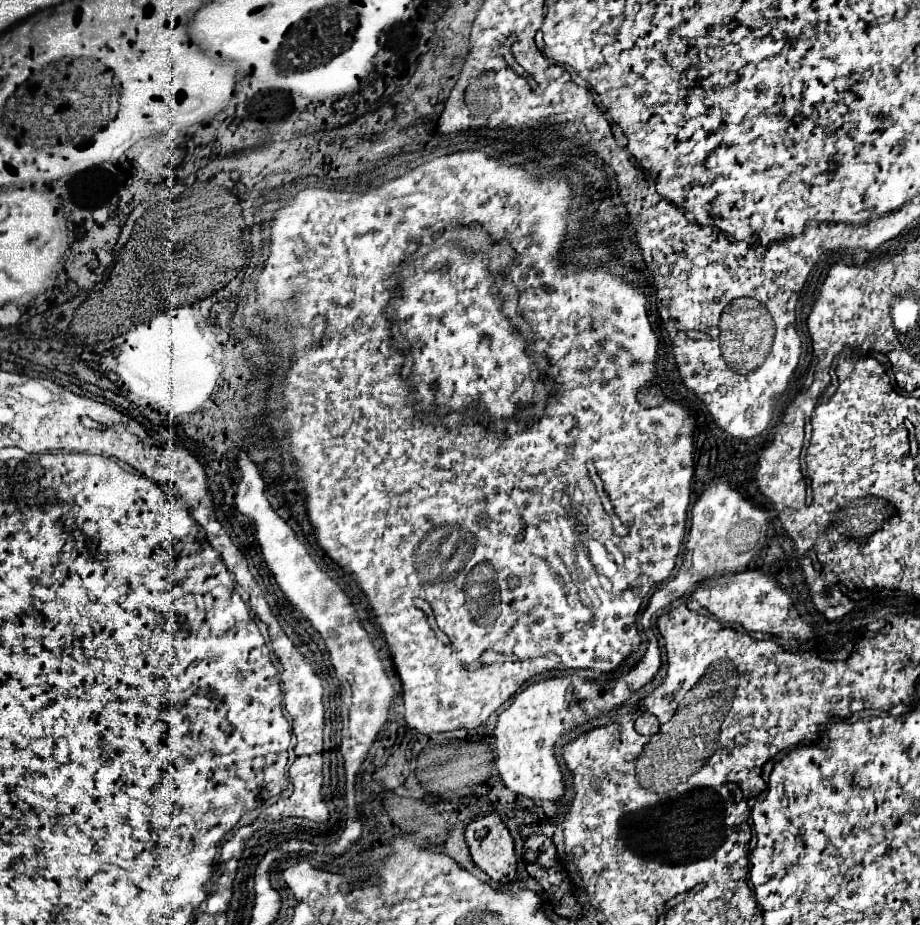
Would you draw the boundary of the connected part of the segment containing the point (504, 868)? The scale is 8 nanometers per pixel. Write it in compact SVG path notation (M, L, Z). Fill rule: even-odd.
M484 810L480 814L476 814L468 826L466 826L466 832L464 832L464 838L466 838L466 844L470 848L470 854L472 854L472 860L474 864L484 870L494 882L500 882L500 884L506 884L510 880L516 878L516 858L514 858L514 842L512 842L512 836L508 832L508 828L504 826L502 818L498 812L494 810Z

